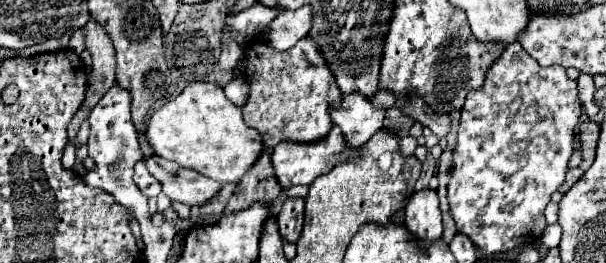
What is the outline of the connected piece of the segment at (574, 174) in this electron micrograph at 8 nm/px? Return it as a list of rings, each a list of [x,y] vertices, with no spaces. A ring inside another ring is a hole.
[[[580,167],[570,169],[568,175],[566,175],[566,179],[564,179],[564,183],[558,187],[558,191],[560,191],[560,193],[566,193],[566,191],[568,191],[568,189],[570,189],[570,187],[572,187],[572,185],[582,177],[582,175],[584,175],[584,171],[582,171]]]

